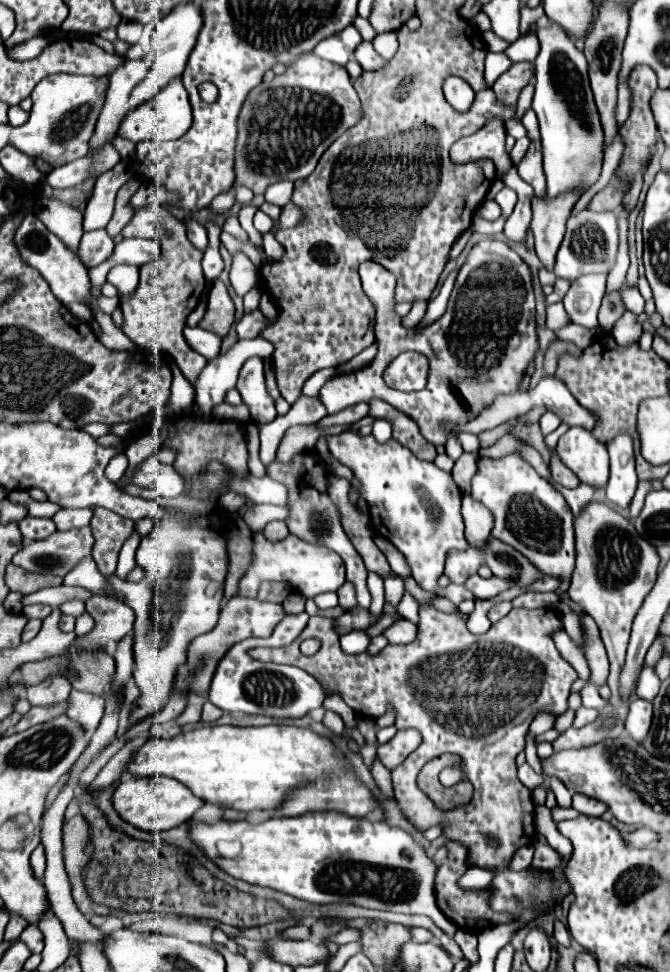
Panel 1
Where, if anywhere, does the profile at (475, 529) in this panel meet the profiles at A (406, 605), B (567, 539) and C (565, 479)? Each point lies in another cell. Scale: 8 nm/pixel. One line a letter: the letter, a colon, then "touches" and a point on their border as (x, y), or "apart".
A: apart
B: touches (489, 509)
C: apart

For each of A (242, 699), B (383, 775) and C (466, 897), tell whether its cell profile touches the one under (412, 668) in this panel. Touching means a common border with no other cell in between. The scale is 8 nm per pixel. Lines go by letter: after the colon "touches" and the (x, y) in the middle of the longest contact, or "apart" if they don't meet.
A: touches (289, 665)
B: touches (391, 783)
C: touches (493, 908)

